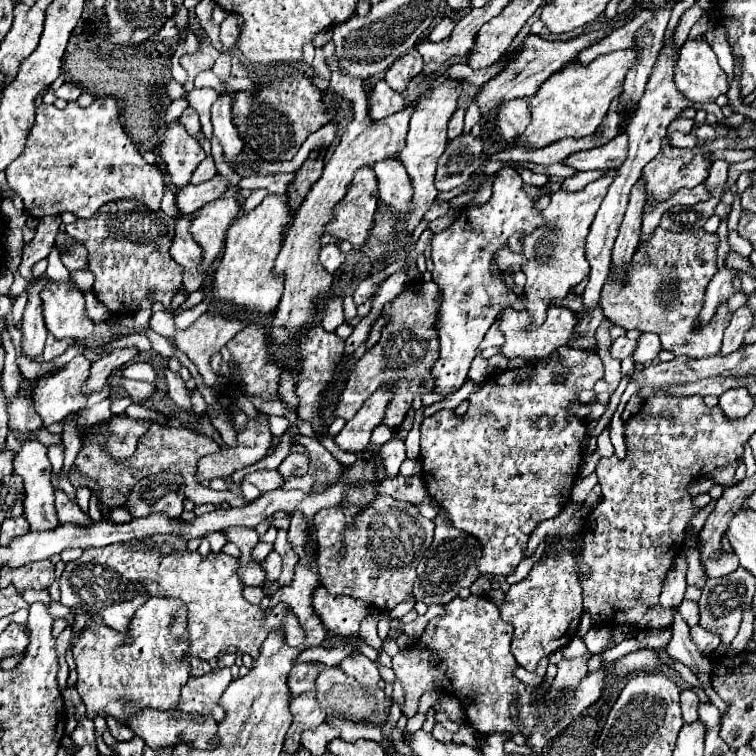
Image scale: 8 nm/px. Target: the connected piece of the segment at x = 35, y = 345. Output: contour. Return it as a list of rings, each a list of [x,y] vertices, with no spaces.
[[[46,278],[38,280],[30,288],[28,306],[22,318],[22,354],[28,358],[36,358],[42,354],[46,336],[48,336],[48,330],[42,318],[42,300],[40,300],[40,290],[44,284],[46,284]]]

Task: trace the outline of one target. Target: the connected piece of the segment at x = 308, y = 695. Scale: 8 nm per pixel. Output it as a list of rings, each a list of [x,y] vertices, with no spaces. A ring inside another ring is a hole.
[[[310,690],[310,692],[304,692],[300,696],[296,696],[292,702],[290,702],[290,710],[292,710],[292,726],[290,726],[290,732],[286,734],[286,740],[284,740],[284,750],[290,754],[294,748],[300,746],[300,734],[308,728],[316,728],[324,722],[326,718],[326,712],[318,706],[318,700],[316,700],[316,690]]]

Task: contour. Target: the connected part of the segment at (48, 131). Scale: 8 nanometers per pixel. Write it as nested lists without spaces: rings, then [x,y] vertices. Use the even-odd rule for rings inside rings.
[[[112,96],[96,98],[86,108],[80,108],[78,102],[68,102],[64,110],[40,104],[26,150],[5,174],[9,186],[22,198],[24,210],[38,220],[64,212],[90,218],[102,204],[122,198],[138,198],[158,210],[164,196],[162,172],[144,160],[122,130],[120,104]]]

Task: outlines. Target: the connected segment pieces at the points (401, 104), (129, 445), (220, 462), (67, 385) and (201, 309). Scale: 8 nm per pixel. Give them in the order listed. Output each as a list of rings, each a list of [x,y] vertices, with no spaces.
[[[384,80],[374,84],[374,94],[368,94],[368,104],[370,104],[370,118],[374,120],[388,118],[390,114],[396,114],[410,106],[398,92],[390,90],[390,86],[386,86]]]
[[[128,414],[112,416],[108,422],[106,444],[102,450],[114,460],[126,460],[134,454],[140,436],[146,434],[148,428],[150,420],[134,420]]]
[[[268,416],[250,418],[248,424],[240,432],[236,432],[236,440],[238,446],[220,448],[216,454],[208,454],[198,460],[196,464],[198,482],[232,476],[236,470],[256,464],[266,454],[270,454],[274,436],[268,426]]]
[[[80,354],[66,364],[58,374],[48,374],[38,382],[38,414],[44,422],[52,424],[68,414],[86,408],[88,396],[82,392],[82,384],[90,376],[90,362]]]
[[[201,302],[192,309],[182,311],[178,315],[174,316],[174,323],[177,328],[185,329],[195,322],[199,316],[207,312],[211,303]]]

